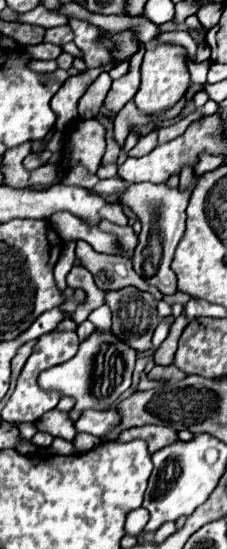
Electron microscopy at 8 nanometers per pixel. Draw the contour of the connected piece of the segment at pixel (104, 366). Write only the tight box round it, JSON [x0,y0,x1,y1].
[39,331,137,411]

